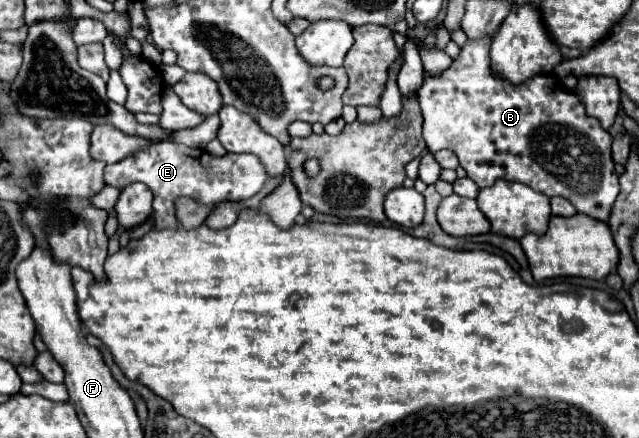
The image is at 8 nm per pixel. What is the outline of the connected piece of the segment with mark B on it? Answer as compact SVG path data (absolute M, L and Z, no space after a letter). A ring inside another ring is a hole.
M485 36L481 40L467 40L467 44L461 48L461 54L457 60L453 60L453 64L441 74L441 76L427 76L425 74L425 82L419 90L419 104L421 104L421 112L423 112L423 138L427 142L427 148L431 152L437 152L437 150L451 150L455 152L455 156L459 158L459 166L467 172L467 178L471 178L479 188L487 188L487 186L493 186L497 178L501 180L509 180L509 182L521 182L521 184L527 184L529 188L533 188L535 192L541 192L549 198L553 196L561 196L565 200L569 200L577 212L581 214L587 214L595 220L603 220L607 222L609 216L611 216L611 208L613 208L613 202L619 194L619 178L615 174L615 162L611 158L611 136L607 130L601 128L599 120L595 118L589 118L583 110L583 104L579 102L579 98L573 94L573 92L567 92L561 88L559 80L551 74L547 76L535 76L531 80L527 80L525 84L521 86L513 86L513 84L507 84L495 76L491 76L491 62L489 62L489 44L491 44L491 36Z

